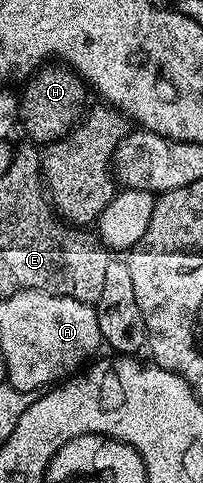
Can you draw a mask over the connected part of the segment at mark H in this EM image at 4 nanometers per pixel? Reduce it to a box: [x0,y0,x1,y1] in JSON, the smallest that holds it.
[18,62,88,146]

